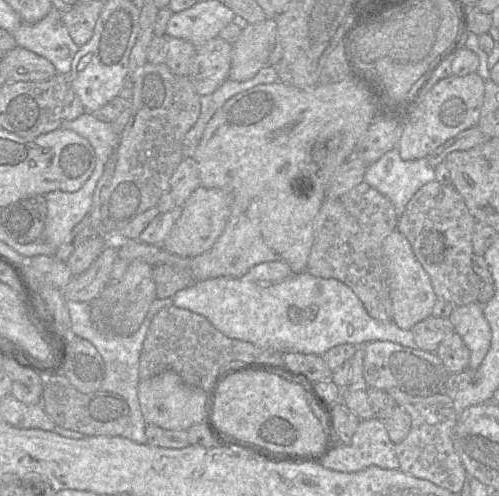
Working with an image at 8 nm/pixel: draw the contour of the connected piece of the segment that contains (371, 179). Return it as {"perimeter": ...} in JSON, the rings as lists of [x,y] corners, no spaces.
{"perimeter":[[[397,147],[385,153],[373,164],[367,165],[364,182],[387,197],[400,217],[413,195],[425,184],[435,180],[435,169],[430,167],[427,158],[404,161]]]}

